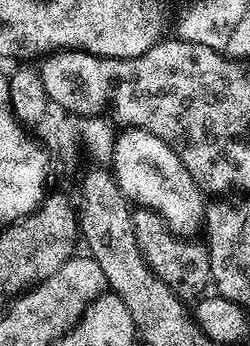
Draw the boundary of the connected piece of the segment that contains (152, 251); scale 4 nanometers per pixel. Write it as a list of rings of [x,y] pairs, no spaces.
[[[135,209],[131,212],[133,233],[137,237],[137,245],[153,273],[169,285],[169,289],[181,300],[195,301],[208,290],[211,283],[211,266],[207,256],[207,248],[202,242],[188,241],[175,235],[167,228],[167,222],[156,211]]]

